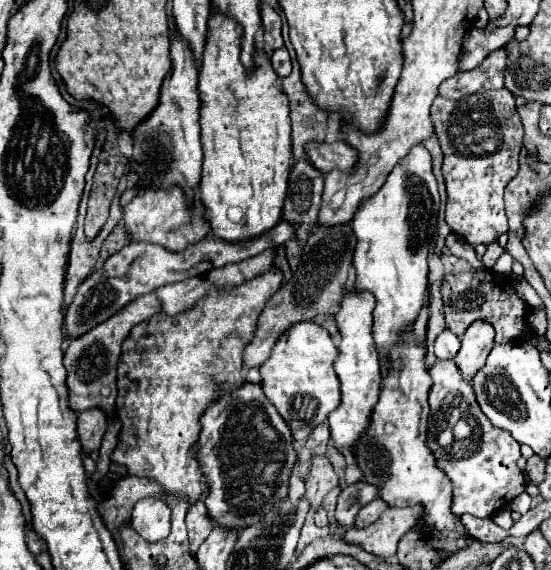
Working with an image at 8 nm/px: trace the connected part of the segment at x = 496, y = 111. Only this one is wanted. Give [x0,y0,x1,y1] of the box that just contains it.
[431,49,523,245]

